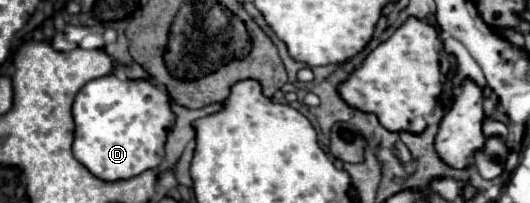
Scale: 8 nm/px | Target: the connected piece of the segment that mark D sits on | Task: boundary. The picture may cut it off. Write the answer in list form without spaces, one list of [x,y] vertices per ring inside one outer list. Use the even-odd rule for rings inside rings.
[[[113,73],[99,77],[95,81],[89,81],[81,87],[81,91],[77,93],[75,103],[73,103],[73,119],[75,119],[73,153],[75,153],[77,161],[81,161],[95,177],[105,179],[105,181],[129,179],[147,169],[157,169],[165,155],[163,147],[165,147],[167,131],[175,123],[175,115],[171,111],[167,91],[157,89],[153,83],[147,83],[147,81],[121,83],[121,81],[117,81],[117,77]]]

